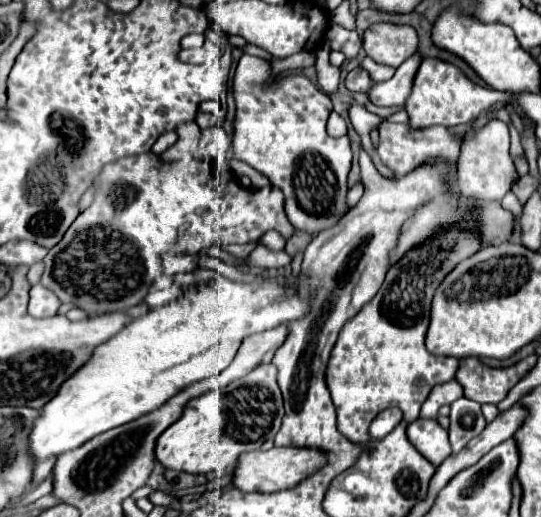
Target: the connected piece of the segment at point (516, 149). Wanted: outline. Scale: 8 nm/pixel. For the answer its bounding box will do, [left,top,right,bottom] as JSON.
[508,121,525,158]

